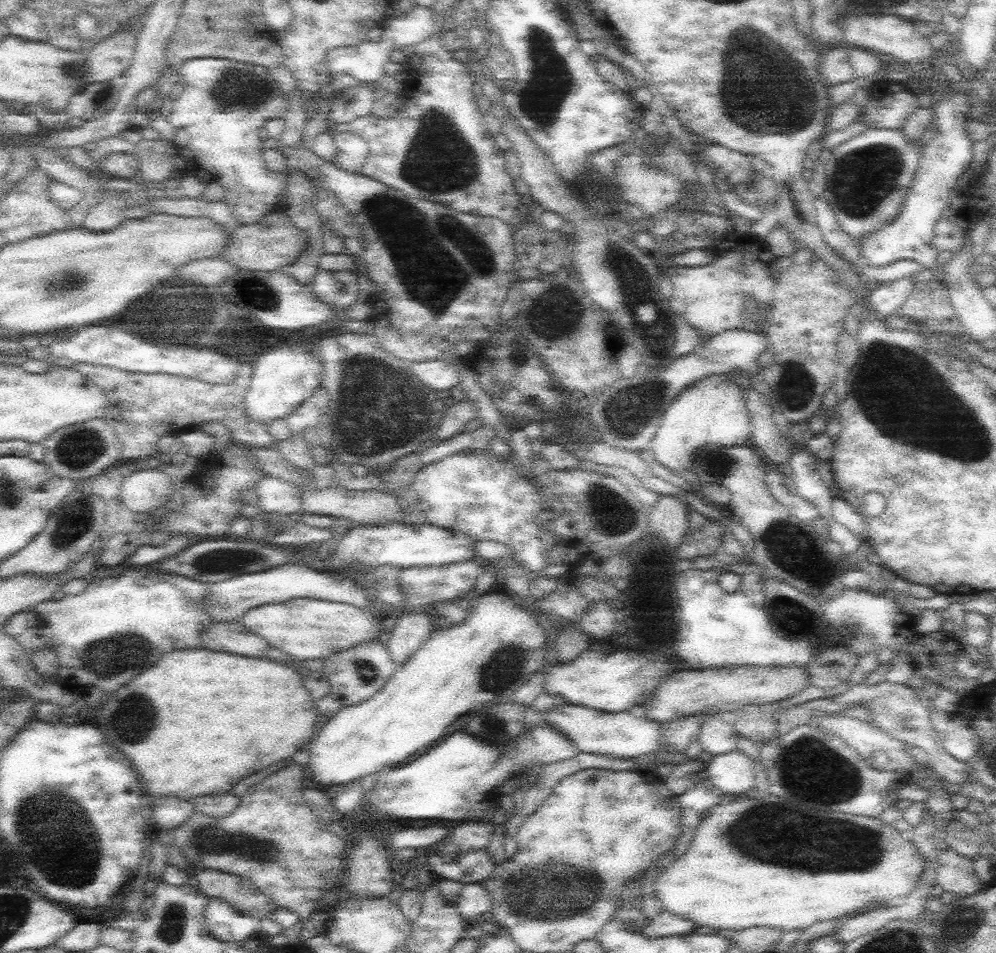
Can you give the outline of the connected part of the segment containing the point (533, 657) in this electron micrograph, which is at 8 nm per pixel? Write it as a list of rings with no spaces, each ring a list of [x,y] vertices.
[[[485,593],[482,595],[478,604],[474,605],[468,613],[468,616],[457,625],[450,625],[448,628],[441,628],[434,630],[430,635],[430,638],[403,664],[398,667],[398,670],[392,675],[392,678],[388,679],[388,682],[382,687],[380,692],[372,696],[372,698],[366,700],[355,706],[342,707],[331,720],[325,724],[310,742],[309,751],[309,763],[304,768],[304,778],[307,785],[318,786],[324,790],[329,790],[335,787],[337,784],[346,785],[352,780],[358,778],[365,778],[372,775],[372,772],[378,772],[386,766],[396,766],[398,762],[406,760],[408,756],[412,756],[414,752],[430,746],[432,742],[436,742],[438,738],[442,738],[446,734],[446,728],[462,714],[470,712],[470,710],[476,710],[476,708],[488,708],[492,702],[494,704],[500,703],[500,698],[512,698],[512,694],[516,693],[523,684],[529,682],[529,678],[537,671],[544,668],[545,660],[549,655],[548,652],[548,638],[544,632],[542,625],[538,623],[535,617],[535,610],[528,605],[528,602],[522,602],[512,595],[506,595],[502,593]]]

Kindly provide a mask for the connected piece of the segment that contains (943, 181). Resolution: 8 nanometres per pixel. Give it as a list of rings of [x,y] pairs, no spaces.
[[[947,82],[947,85],[948,93],[934,105],[937,133],[923,147],[916,174],[900,215],[892,224],[886,225],[870,236],[864,236],[862,242],[859,242],[861,257],[872,268],[882,268],[900,261],[919,263],[923,268],[933,272],[940,267],[939,250],[934,246],[934,228],[946,207],[950,205],[952,190],[958,184],[958,178],[970,168],[975,142],[966,131],[965,114],[971,111],[970,97],[955,89],[953,83]]]

